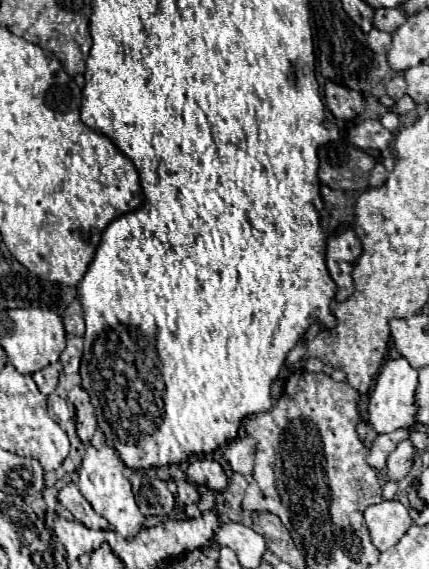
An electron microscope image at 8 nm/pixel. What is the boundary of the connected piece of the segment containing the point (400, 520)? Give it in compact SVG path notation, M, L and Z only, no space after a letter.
M397 499L367 507L365 521L371 541L379 551L387 551L389 547L393 547L413 523L405 505L401 505Z

